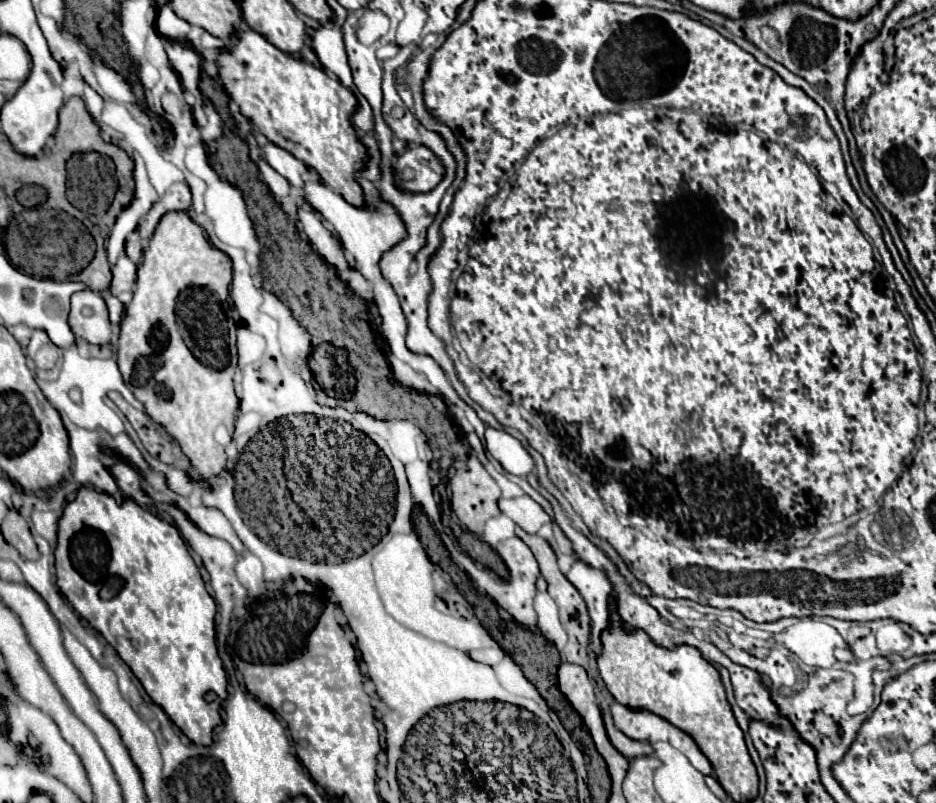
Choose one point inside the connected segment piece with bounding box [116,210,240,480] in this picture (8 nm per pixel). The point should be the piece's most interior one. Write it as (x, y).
(198, 406)

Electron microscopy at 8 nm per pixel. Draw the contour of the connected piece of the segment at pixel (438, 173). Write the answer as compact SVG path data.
M418 144L410 146L396 162L396 174L400 178L400 186L408 192L428 192L440 184L446 170L438 156Z

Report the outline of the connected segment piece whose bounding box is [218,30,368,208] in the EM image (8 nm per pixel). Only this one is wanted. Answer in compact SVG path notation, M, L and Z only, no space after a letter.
M240 30L236 32L236 38L238 38L236 44L230 46L228 50L222 50L218 56L218 78L226 88L226 92L232 96L232 100L240 106L242 114L250 118L270 142L288 150L306 166L314 168L320 174L322 182L332 190L336 190L338 194L342 194L346 202L362 208L366 200L364 200L364 190L356 180L356 174L364 170L368 162L368 150L360 142L352 126L352 114L358 110L356 96L320 68L304 60L292 58L290 54L284 54L254 30Z

